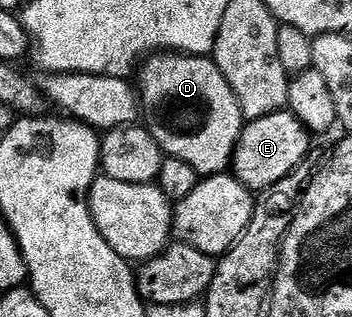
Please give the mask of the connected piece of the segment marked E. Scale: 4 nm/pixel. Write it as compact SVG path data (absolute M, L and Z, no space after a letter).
M289 110L273 112L259 120L251 120L243 127L242 138L234 149L233 175L251 192L257 194L268 186L280 182L293 168L307 159L311 133Z

